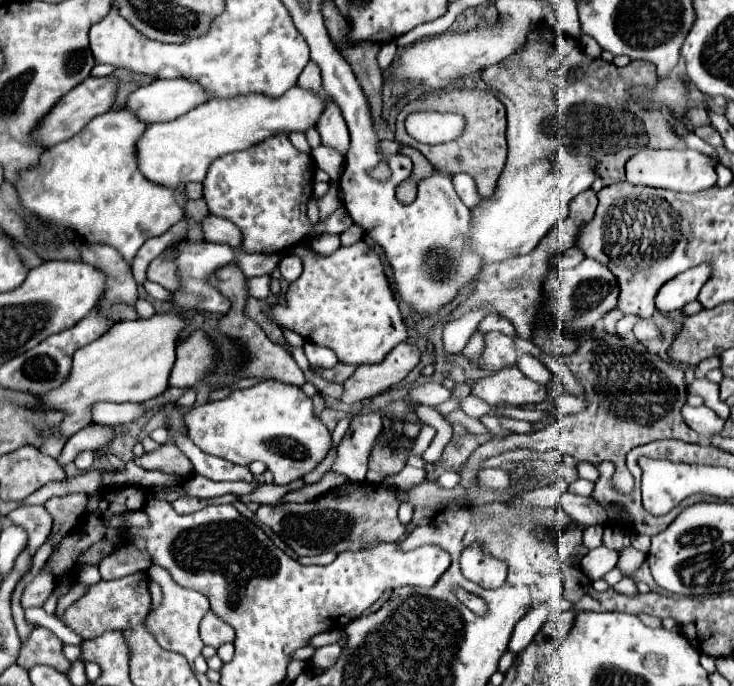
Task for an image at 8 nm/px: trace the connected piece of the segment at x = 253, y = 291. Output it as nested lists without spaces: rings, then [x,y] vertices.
[[[259,276],[259,278],[247,278],[247,290],[249,296],[253,298],[267,298],[269,292],[269,276]]]

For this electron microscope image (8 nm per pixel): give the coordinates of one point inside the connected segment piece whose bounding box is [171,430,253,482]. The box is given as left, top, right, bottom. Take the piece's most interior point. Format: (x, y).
(211, 467)

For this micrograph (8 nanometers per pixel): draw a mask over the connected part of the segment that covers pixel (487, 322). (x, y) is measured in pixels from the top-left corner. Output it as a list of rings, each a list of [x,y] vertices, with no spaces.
[[[489,314],[483,322],[481,322],[481,326],[479,326],[479,332],[491,332],[491,330],[499,330],[499,332],[505,332],[505,334],[511,334],[511,336],[515,336],[515,328],[513,328],[513,324],[507,320],[507,318],[503,318],[501,314]]]

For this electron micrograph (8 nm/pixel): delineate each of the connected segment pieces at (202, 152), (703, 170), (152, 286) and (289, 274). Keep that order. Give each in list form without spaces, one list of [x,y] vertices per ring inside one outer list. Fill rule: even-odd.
[[[293,86],[281,98],[271,98],[265,94],[233,96],[225,100],[213,98],[171,122],[149,124],[137,144],[139,168],[151,182],[173,190],[179,184],[203,182],[207,168],[215,158],[251,148],[275,134],[305,132],[315,126],[329,100],[331,98],[325,92],[315,92],[301,86]]]
[[[643,150],[627,162],[627,182],[673,192],[699,192],[717,184],[713,158],[695,150]]]
[[[146,280],[143,283],[143,287],[148,294],[157,300],[159,299],[160,301],[170,301],[172,298],[172,293],[157,283]]]
[[[287,254],[287,256],[281,260],[279,270],[281,270],[281,276],[283,276],[287,282],[295,282],[295,280],[301,276],[301,272],[303,272],[303,262],[301,262],[301,258],[295,256],[295,254]]]

